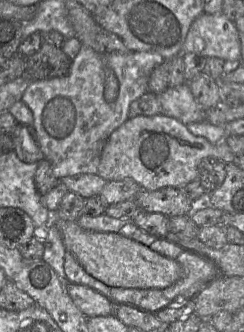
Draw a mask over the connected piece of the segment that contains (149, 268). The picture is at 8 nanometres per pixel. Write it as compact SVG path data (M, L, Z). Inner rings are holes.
M57 221L66 251L69 251L85 271L112 287L164 289L182 276L181 265L173 259L152 251L149 247L118 233L92 232L82 229L76 221Z

